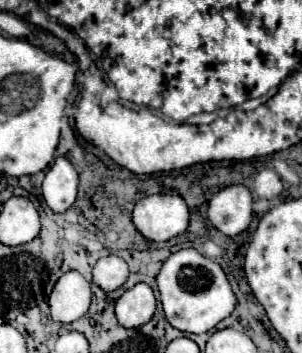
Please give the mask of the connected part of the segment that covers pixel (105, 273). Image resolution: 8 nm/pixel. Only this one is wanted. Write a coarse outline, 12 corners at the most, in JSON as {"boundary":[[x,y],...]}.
{"boundary":[[114,254],[94,266],[94,282],[104,292],[120,288],[128,264]]}

